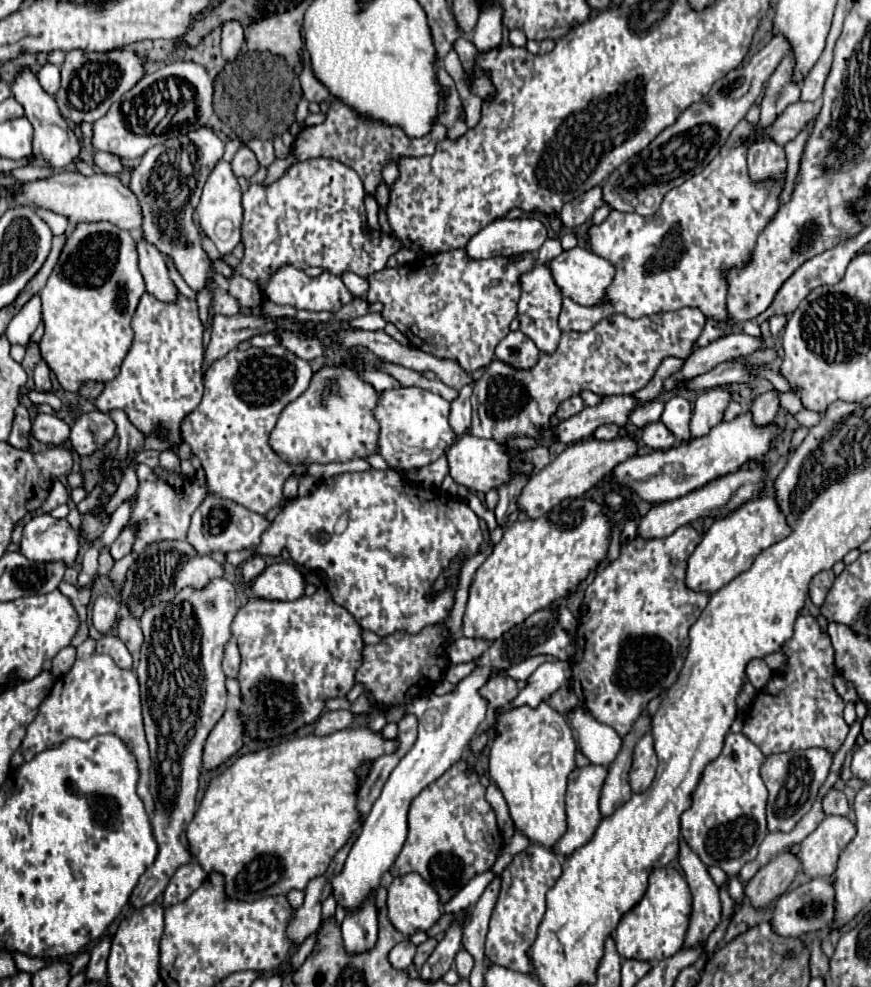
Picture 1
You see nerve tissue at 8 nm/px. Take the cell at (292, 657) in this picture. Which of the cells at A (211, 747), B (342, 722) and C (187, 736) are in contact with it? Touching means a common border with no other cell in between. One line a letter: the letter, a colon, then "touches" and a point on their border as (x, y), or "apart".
A: touches (241, 723)
B: touches (318, 717)
C: touches (233, 619)

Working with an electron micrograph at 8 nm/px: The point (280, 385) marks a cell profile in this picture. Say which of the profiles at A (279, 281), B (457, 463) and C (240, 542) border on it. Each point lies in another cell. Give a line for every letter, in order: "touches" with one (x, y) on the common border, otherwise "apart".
A: apart
B: apart
C: touches (235, 501)

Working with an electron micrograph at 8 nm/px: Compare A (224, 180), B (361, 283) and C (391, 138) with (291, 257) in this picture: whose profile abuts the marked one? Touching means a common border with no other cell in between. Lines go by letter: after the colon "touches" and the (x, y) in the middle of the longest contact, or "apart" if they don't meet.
A: touches (241, 217)
B: touches (354, 273)
C: touches (341, 163)

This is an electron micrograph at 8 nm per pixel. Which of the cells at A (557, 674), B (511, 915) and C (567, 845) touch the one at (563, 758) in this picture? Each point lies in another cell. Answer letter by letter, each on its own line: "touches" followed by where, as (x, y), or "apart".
A: touches (527, 705)
B: touches (541, 844)
C: touches (564, 808)

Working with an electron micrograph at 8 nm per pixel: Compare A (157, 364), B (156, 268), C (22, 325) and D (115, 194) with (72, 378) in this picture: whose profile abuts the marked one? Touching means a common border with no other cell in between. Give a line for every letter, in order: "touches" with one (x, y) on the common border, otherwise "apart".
A: touches (132, 339)
B: touches (137, 264)
C: touches (40, 306)
D: touches (105, 221)

